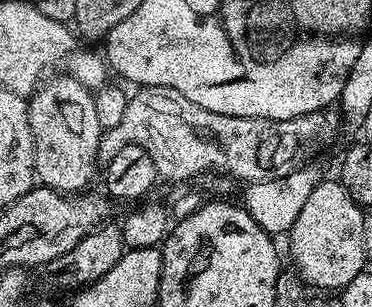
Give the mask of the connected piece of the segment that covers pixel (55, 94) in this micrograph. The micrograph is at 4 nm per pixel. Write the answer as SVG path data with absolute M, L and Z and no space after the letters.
M49 75L38 85L32 97L28 98L31 135L34 137L34 171L36 180L46 189L56 189L58 193L80 194L88 190L93 176L99 173L101 134L99 119L95 116L93 93L79 79L64 75Z

